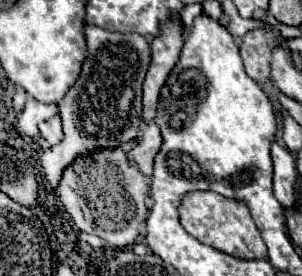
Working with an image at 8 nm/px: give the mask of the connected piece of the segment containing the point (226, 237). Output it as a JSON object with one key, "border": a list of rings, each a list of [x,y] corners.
{"border":[[[191,191],[181,199],[179,219],[183,229],[203,245],[237,259],[267,259],[267,247],[259,235],[259,229],[255,227],[247,205],[239,199],[221,197],[213,191]]]}

